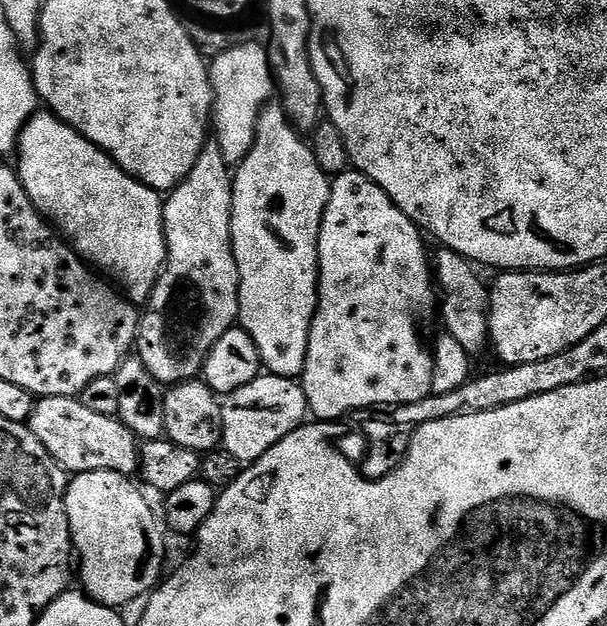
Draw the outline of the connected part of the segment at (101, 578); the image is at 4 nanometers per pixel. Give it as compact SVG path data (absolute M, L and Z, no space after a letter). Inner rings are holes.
M96 470L95 472L79 472L66 485L66 513L68 514L68 522L70 523L70 539L72 541L72 548L73 548L73 551L76 553L76 572L77 572L77 575L78 575L78 572L80 575L82 575L82 585L80 585L81 591L85 593L85 595L89 596L90 599L94 600L96 603L106 604L110 608L116 608L116 609L121 609L123 607L122 604L132 603L133 600L137 598L137 596L143 595L142 597L145 597L147 593L149 593L151 589L153 589L155 585L159 583L160 575L158 576L158 571L160 571L162 568L162 555L164 555L166 552L166 544L164 541L162 541L163 525L160 523L160 520L159 520L160 525L158 525L158 520L156 517L154 517L154 512L152 509L150 509L149 502L146 501L145 494L147 495L147 493L143 491L141 487L139 487L140 489L138 489L137 486L133 484L134 482L135 481L131 479L131 477L121 476L121 474L118 472L105 472L104 470Z

